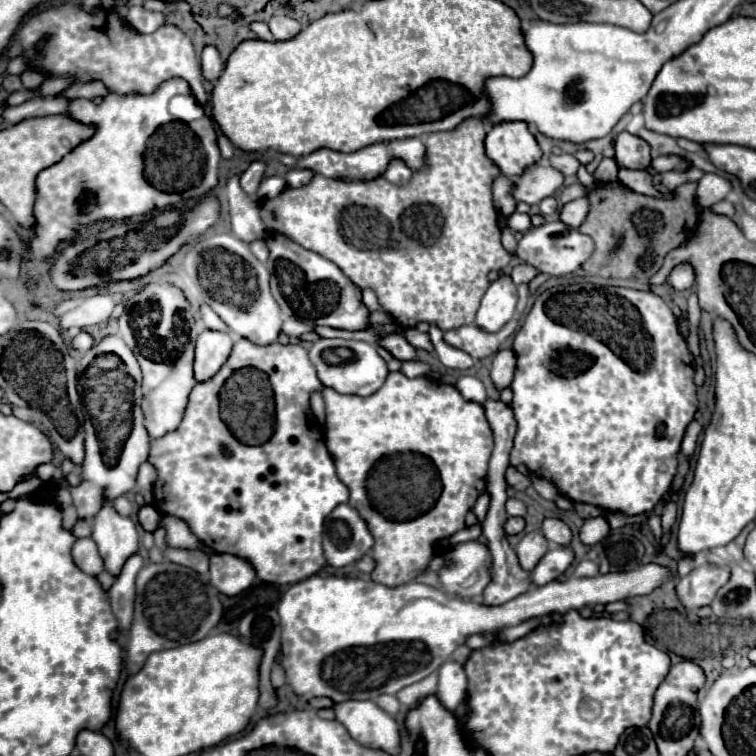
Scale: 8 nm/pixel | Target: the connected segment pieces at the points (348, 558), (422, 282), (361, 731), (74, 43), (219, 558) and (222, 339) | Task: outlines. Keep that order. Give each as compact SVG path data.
M337 505L325 519L323 551L333 567L359 561L373 547L373 535L363 517L351 505Z
M469 117L465 121L461 121L461 125L457 125L455 129L449 131L437 131L437 133L429 133L425 137L425 145L427 145L427 169L423 171L413 171L413 177L407 185L397 187L389 181L385 181L385 177L377 177L373 181L341 181L341 179L329 179L321 173L313 175L313 181L309 181L309 185L293 189L287 187L283 193L279 193L273 199L265 199L261 205L261 221L265 223L265 231L267 233L275 233L275 235L287 235L289 239L293 239L297 245L319 253L321 257L333 261L355 285L363 287L371 287L377 297L379 297L379 305L395 317L397 325L403 329L409 327L417 327L419 323L429 323L429 325L437 325L441 331L449 331L461 325L469 325L475 321L475 313L479 309L481 297L485 293L485 289L489 287L489 273L491 271L499 271L503 269L511 255L503 249L501 245L501 227L499 227L499 215L497 209L493 205L493 197L491 197L491 187L493 181L501 175L501 169L497 169L497 165L487 157L485 147L483 147L483 139L487 135L487 127L481 119L477 117Z
M343 701L333 705L335 719L345 725L349 735L361 745L383 749L389 755L399 753L399 731L391 715L373 701Z
M63 3L57 7L47 7L37 11L35 15L27 17L21 27L17 29L11 45L7 47L7 57L23 57L29 67L47 73L49 77L71 77L75 83L89 83L89 81L101 81L107 91L117 95L149 95L157 91L157 87L169 79L185 79L199 103L207 103L207 91L203 87L203 73L201 63L193 51L193 43L179 27L163 23L157 33L145 35L135 31L131 25L127 25L115 9L93 9L85 11L81 3Z
M215 553L211 555L211 585L217 587L221 593L233 597L245 591L253 579L255 579L255 569L249 565L249 561L237 557L237 555L227 555L227 553Z
M203 331L195 345L193 373L199 383L209 381L227 361L233 341L223 331Z

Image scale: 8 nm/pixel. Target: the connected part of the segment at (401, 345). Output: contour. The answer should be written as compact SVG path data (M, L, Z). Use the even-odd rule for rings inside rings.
M395 331L395 333L387 333L387 335L381 335L377 339L377 345L387 349L395 359L403 361L403 359L417 359L415 355L415 347L403 337L403 333Z

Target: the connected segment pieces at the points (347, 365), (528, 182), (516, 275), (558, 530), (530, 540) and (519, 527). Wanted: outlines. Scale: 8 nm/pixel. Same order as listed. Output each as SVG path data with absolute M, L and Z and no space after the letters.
M317 339L309 349L309 359L317 369L323 387L331 387L339 393L353 393L361 397L375 393L389 373L387 363L377 353L377 347L373 343L357 339Z
M537 161L513 179L513 197L529 205L539 203L545 197L551 197L557 189L561 189L563 179L565 177L561 171L553 169L551 165L545 165L543 161Z
M521 263L521 265L513 267L511 277L513 277L513 281L515 281L517 285L521 285L521 283L529 283L533 277L537 277L537 269L533 269L531 265Z
M545 519L543 535L557 545L569 545L569 541L571 541L571 529L561 519Z
M527 533L515 551L517 551L521 567L527 573L531 573L535 565L541 561L541 557L547 553L547 549L549 549L549 543L541 533Z
M509 517L505 523L505 531L507 535L517 535L525 529L525 519L523 517Z

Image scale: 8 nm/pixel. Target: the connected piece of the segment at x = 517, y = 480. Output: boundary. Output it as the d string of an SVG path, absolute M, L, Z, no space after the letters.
M509 467L507 469L507 475L505 475L505 479L507 479L507 483L509 483L509 487L513 487L515 491L523 491L531 481L529 481L529 477L525 477L525 475L521 475L515 467Z

